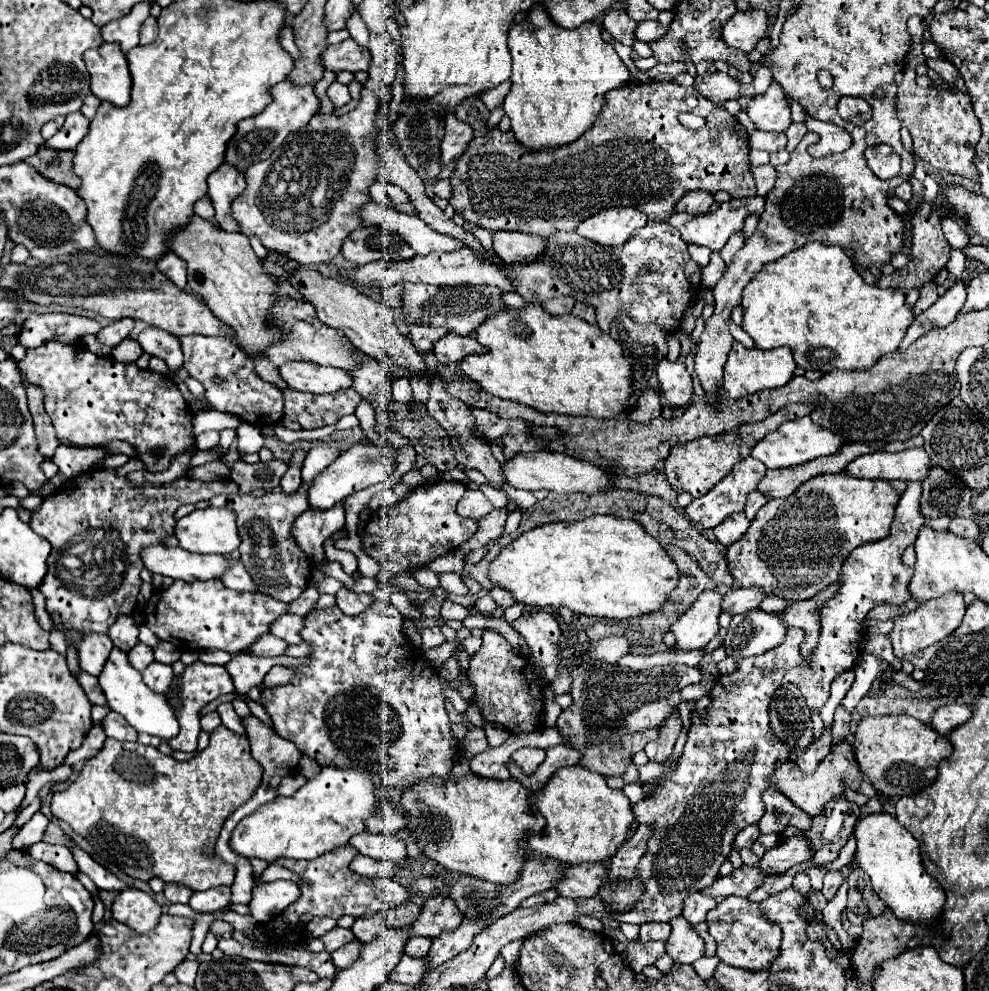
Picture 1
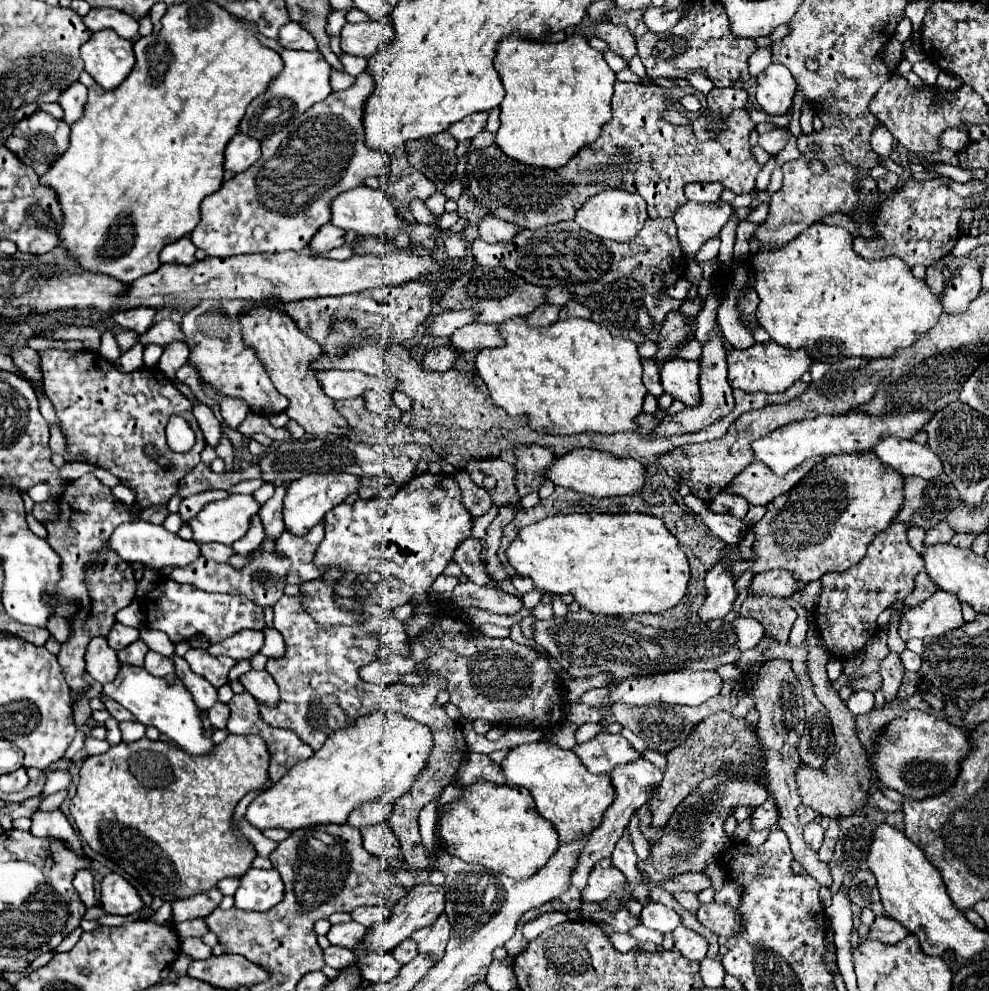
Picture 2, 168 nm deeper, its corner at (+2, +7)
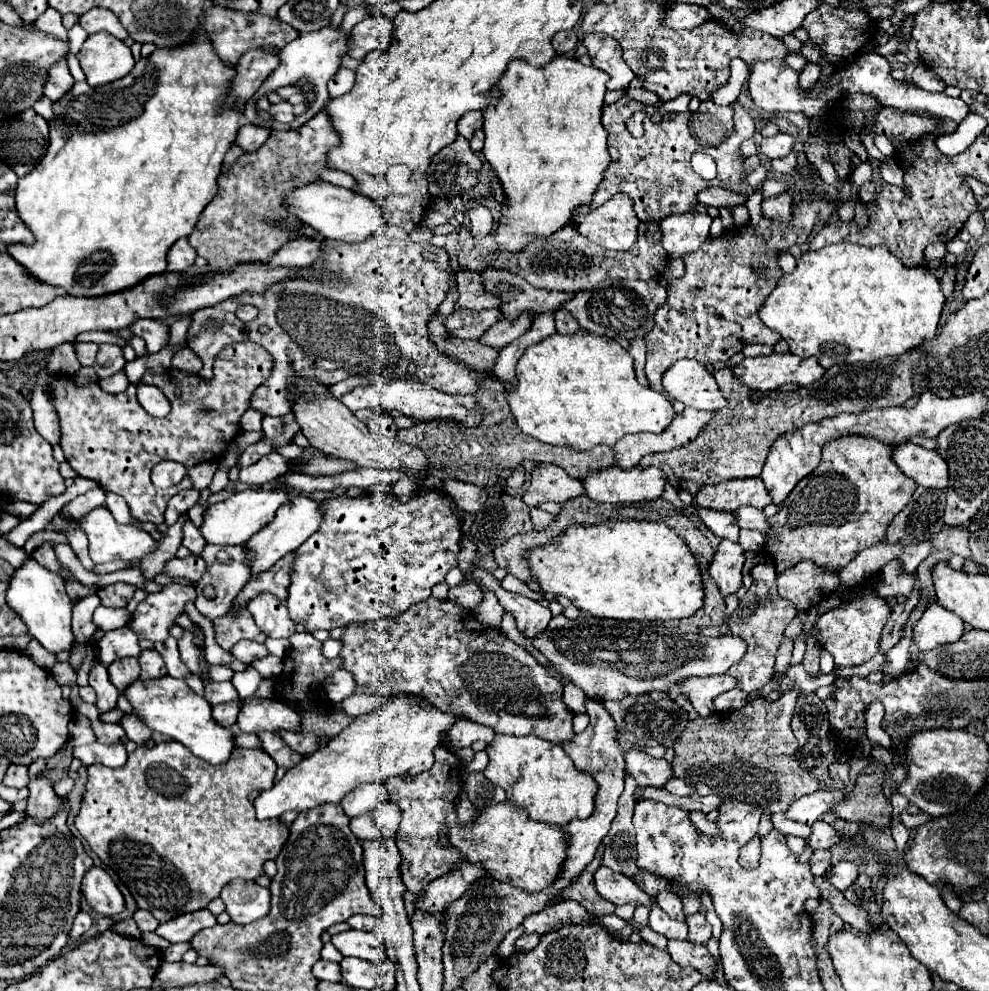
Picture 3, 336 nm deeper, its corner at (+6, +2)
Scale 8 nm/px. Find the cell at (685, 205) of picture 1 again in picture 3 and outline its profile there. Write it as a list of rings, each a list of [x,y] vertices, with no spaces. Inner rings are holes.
[[[706,188],[698,194],[698,204],[702,206],[726,206],[726,208],[734,208],[738,204],[746,204],[748,196],[746,194],[736,194],[732,190],[724,190],[724,188]]]

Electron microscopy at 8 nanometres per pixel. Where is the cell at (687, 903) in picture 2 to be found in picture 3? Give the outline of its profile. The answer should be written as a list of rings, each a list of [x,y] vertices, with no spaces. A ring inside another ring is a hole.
[[[664,890],[664,892],[656,894],[654,900],[656,900],[656,904],[658,904],[670,918],[684,920],[684,914],[682,914],[682,900],[680,900],[680,896],[676,896],[674,892]]]

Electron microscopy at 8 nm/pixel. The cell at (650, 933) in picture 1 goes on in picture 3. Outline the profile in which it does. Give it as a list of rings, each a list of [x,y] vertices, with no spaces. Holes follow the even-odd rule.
[[[652,906],[650,910],[650,928],[662,936],[666,936],[668,940],[686,940],[688,934],[688,926],[686,922],[678,922],[672,920],[668,914],[664,914],[664,910],[660,910],[658,906]]]

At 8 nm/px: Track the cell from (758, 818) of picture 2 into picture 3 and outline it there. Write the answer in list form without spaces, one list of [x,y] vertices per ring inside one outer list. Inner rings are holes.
[[[818,790],[814,794],[808,794],[808,796],[802,796],[800,800],[792,802],[790,810],[786,812],[788,818],[796,820],[796,822],[802,822],[802,824],[808,824],[812,826],[824,812],[832,810],[838,802],[842,802],[846,798],[844,792],[828,792],[828,790]]]

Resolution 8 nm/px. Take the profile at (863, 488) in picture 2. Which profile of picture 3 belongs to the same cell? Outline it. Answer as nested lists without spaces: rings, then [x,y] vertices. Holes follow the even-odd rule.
[[[844,436],[836,438],[822,448],[820,466],[800,480],[800,484],[790,492],[780,510],[768,518],[774,536],[778,538],[772,546],[766,546],[768,554],[776,564],[776,572],[784,572],[800,560],[814,560],[820,566],[830,566],[834,570],[844,568],[860,550],[878,544],[886,536],[886,528],[892,518],[908,504],[912,498],[916,484],[912,478],[900,472],[900,468],[892,462],[894,446],[884,446],[884,442],[876,442],[874,438],[864,436]]]

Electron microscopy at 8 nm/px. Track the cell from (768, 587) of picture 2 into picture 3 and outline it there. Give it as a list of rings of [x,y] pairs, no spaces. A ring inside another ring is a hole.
[[[804,560],[778,574],[776,584],[780,596],[794,602],[798,610],[808,610],[838,590],[840,578],[836,570]]]

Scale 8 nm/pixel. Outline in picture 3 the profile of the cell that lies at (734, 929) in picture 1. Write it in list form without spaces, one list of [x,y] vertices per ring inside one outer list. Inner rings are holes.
[[[696,912],[692,916],[686,918],[686,924],[688,924],[688,940],[690,942],[698,942],[698,944],[706,944],[712,936],[712,928],[710,924],[706,922],[706,916]]]

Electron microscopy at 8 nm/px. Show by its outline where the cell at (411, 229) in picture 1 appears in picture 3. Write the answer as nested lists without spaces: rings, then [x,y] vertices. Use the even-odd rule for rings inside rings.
[[[324,180],[308,182],[308,186],[296,188],[284,200],[284,208],[290,214],[294,214],[298,220],[316,228],[322,238],[332,238],[332,240],[364,242],[368,236],[372,236],[374,232],[378,232],[384,226],[384,220],[380,216],[376,202],[372,202],[370,198],[364,198],[360,194],[354,194],[348,188],[334,186]]]

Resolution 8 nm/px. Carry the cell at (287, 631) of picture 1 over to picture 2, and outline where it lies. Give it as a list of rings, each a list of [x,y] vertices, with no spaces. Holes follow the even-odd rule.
[[[264,627],[264,635],[266,635],[266,641],[264,641],[264,647],[260,649],[260,653],[264,653],[266,657],[284,655],[286,643],[284,643],[282,633],[278,629],[274,629],[274,627]]]

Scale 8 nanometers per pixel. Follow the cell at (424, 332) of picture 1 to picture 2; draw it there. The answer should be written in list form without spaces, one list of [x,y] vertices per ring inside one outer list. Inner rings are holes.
[[[444,311],[426,325],[426,335],[432,339],[450,337],[456,329],[472,323],[474,319],[476,319],[474,311]]]

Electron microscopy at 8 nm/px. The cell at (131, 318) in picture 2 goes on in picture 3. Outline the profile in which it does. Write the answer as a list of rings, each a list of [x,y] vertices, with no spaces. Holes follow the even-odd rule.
[[[136,320],[130,326],[134,336],[140,336],[146,340],[146,352],[154,354],[162,350],[170,340],[170,326],[160,320]]]

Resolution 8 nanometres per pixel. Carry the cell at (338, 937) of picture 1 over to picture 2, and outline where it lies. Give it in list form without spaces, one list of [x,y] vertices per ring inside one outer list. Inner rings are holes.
[[[350,921],[350,923],[342,923],[342,925],[332,925],[330,931],[328,931],[328,939],[332,945],[342,945],[342,947],[348,947],[348,949],[356,949],[358,941],[364,937],[368,929],[356,921]]]

